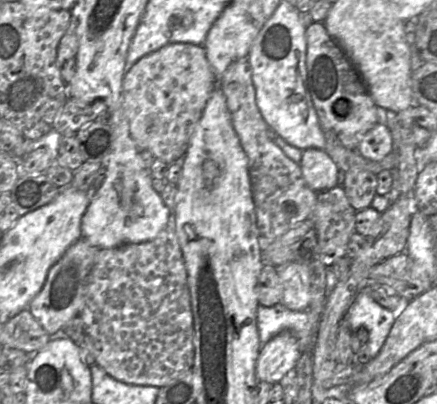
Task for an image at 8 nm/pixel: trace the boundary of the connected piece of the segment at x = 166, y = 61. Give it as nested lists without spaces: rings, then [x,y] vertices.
[[[171,43],[140,58],[123,77],[122,104],[129,123],[130,135],[139,150],[150,151],[156,159],[168,165],[181,162],[190,138],[200,120],[207,101],[217,86],[203,46],[189,43]]]

